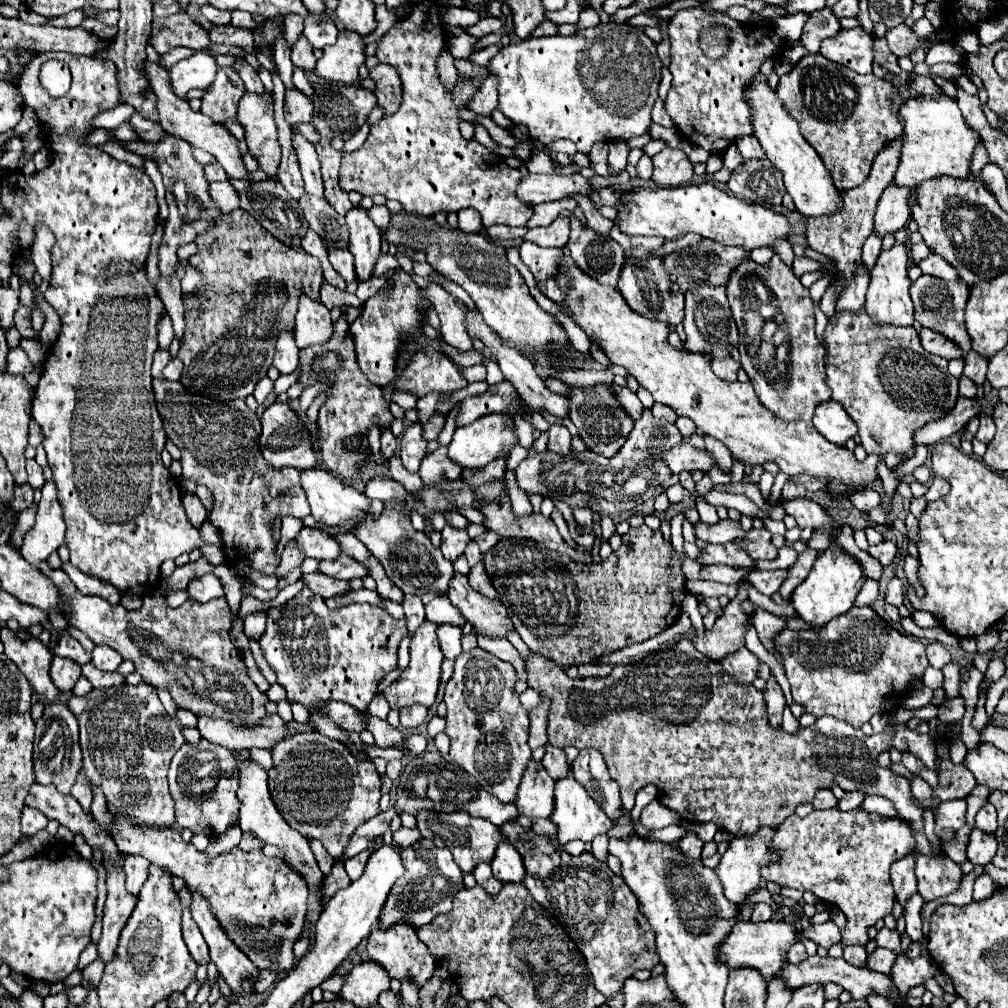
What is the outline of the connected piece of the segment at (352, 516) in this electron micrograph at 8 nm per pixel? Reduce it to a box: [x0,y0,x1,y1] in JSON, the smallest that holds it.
[301,468,383,526]

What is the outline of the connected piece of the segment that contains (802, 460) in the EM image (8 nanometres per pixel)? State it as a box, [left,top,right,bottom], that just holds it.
[553,246,879,498]

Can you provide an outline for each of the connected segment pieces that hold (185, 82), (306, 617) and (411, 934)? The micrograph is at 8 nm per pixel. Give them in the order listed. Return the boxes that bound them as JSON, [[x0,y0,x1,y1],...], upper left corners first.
[[169,52,217,98],[259,598,407,710],[367,924,435,986]]

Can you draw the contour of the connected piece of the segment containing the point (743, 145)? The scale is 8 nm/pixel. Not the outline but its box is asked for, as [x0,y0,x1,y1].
[737,136,765,160]

